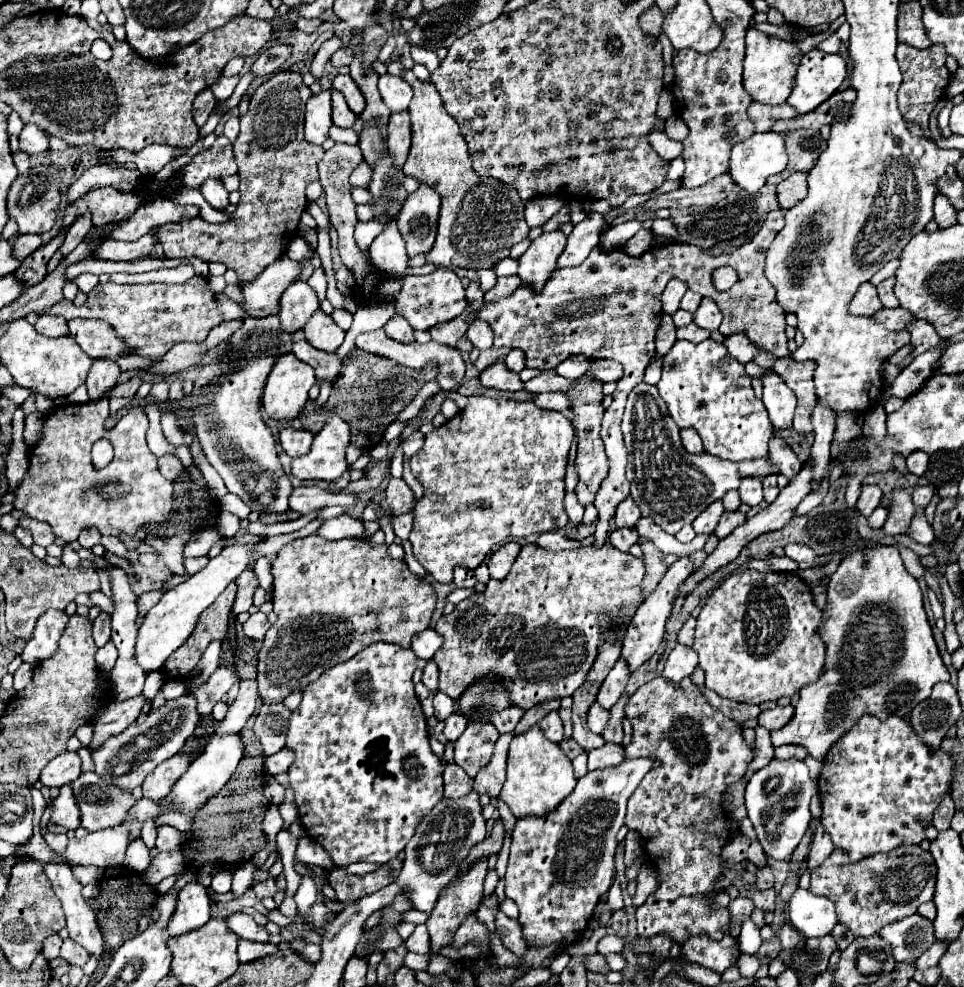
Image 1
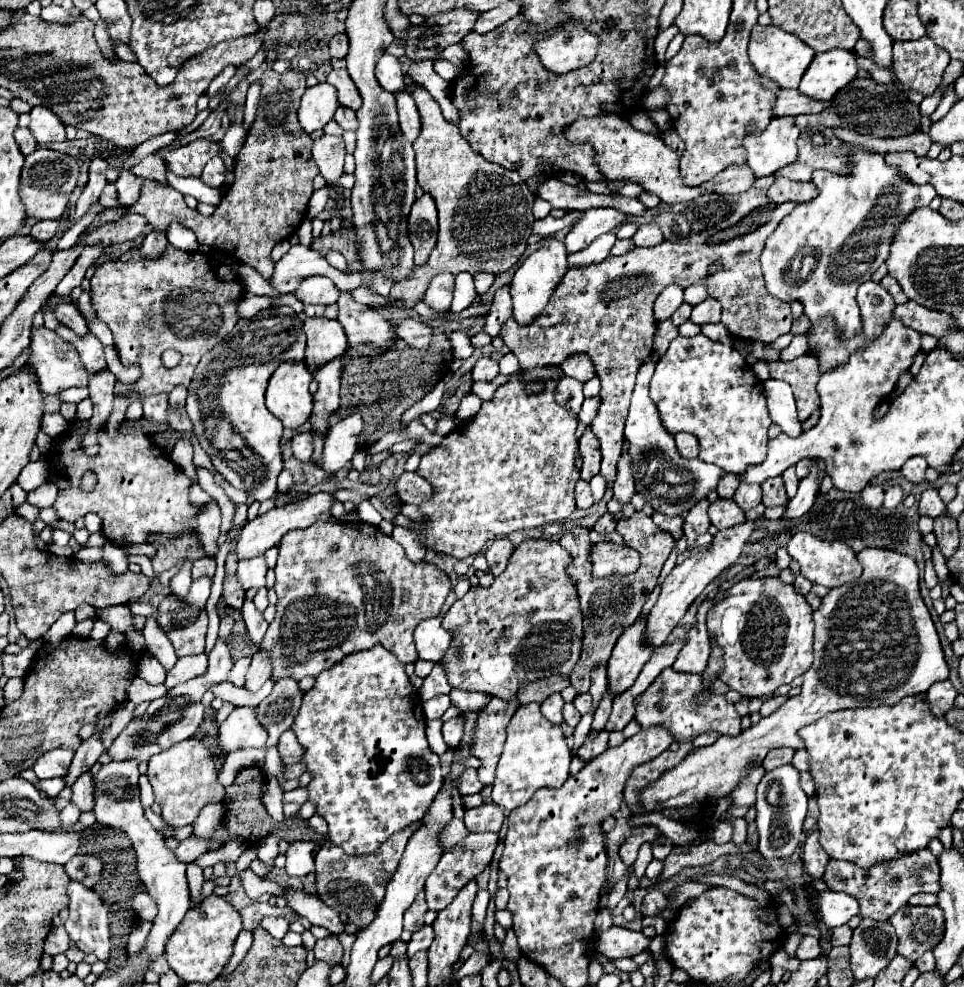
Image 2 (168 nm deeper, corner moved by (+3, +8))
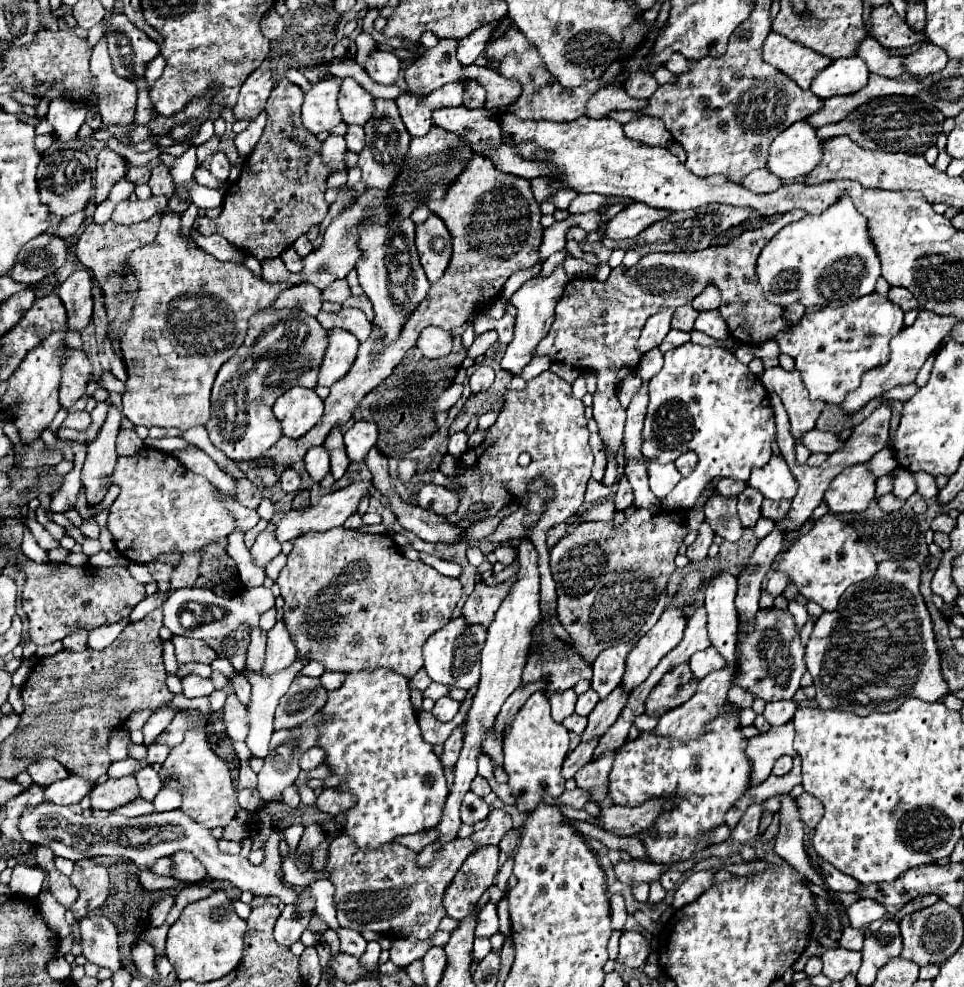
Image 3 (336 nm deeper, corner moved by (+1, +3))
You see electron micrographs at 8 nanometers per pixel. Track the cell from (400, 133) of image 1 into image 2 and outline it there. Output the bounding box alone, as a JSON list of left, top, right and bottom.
[397,91,421,141]

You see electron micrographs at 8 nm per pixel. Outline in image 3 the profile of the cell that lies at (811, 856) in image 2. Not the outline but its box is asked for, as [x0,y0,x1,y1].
[819,858,859,892]

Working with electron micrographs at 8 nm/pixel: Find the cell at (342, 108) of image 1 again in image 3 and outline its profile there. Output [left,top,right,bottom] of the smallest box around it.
[345,126,365,154]

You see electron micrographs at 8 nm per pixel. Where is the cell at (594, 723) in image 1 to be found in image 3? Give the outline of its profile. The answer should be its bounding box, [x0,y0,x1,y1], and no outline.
[575,688,599,716]

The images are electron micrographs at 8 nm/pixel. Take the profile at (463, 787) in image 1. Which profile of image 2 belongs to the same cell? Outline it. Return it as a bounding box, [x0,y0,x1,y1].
[459,767,485,795]

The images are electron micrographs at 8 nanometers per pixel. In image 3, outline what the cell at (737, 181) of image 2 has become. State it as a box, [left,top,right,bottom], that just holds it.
[739,168,781,192]

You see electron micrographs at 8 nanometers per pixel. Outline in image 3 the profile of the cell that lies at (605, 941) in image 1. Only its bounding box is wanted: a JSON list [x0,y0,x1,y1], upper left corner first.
[617,932,653,968]

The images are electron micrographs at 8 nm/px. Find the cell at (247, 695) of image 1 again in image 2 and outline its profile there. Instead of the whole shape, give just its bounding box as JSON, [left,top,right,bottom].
[245,651,273,693]

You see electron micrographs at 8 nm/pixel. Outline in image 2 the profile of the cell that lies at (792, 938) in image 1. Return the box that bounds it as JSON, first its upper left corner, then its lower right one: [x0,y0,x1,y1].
[795,935,821,961]

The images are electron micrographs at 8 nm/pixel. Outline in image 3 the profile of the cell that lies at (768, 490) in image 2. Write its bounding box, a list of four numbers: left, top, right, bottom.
[761,500,791,522]

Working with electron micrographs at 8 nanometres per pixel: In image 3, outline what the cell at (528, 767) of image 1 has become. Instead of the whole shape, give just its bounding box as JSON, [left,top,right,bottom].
[503,692,569,812]

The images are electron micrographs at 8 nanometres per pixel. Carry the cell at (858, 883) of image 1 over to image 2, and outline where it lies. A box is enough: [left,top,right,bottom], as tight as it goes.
[823,849,939,921]

